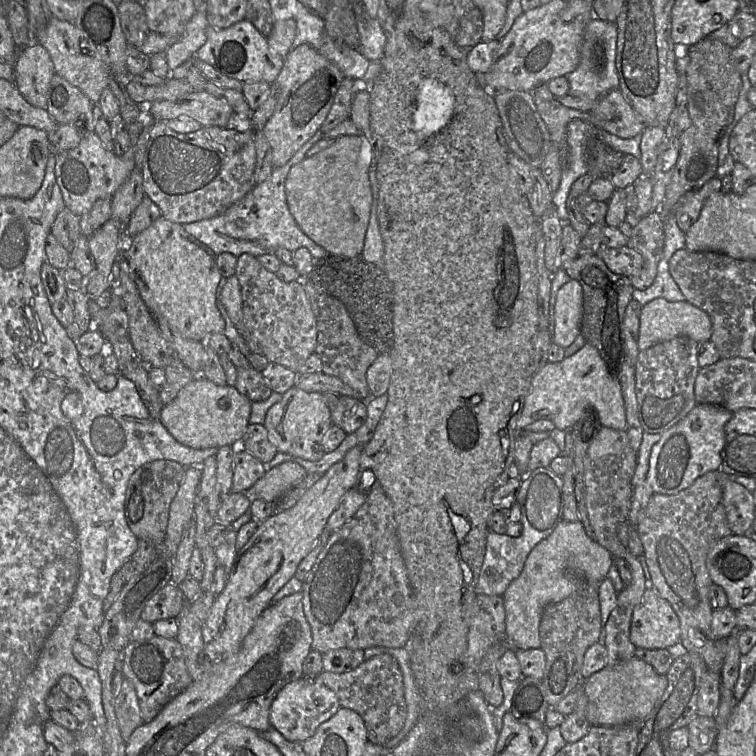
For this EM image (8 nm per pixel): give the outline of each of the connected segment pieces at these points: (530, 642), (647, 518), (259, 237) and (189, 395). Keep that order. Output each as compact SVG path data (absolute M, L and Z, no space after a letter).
M561 521L554 531L529 553L523 570L503 594L506 635L514 649L541 647L539 626L545 606L569 597L582 581L601 583L612 564L613 555L589 536L581 521Z
M721 469L710 471L699 478L688 488L673 494L654 493L637 525L637 531L644 547L644 556L650 571L650 587L669 601L680 620L680 642L688 652L700 656L709 670L720 673L727 653L727 640L717 638L711 631L712 613L714 608L710 602L710 588L714 583L706 565L711 548L723 537L733 535L723 505L723 485L726 480L736 475L728 475Z
M321 130L315 132L284 166L274 168L271 175L263 183L256 185L244 198L213 218L182 224L185 231L211 248L216 255L228 252L236 257L242 254L258 257L274 254L278 248L291 252L298 248L307 248L314 260L327 256L329 253L300 229L289 211L285 193L285 182L290 169L300 163L306 157L307 151L323 137Z
M197 376L186 384L176 398L163 406L160 422L181 444L204 449L239 445L249 425L252 402L242 395L235 386L219 386L212 381Z

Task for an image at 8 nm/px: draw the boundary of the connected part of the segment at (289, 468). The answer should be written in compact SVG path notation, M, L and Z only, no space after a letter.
M286 461L266 471L247 492L253 498L275 503L306 476L306 471L295 461Z

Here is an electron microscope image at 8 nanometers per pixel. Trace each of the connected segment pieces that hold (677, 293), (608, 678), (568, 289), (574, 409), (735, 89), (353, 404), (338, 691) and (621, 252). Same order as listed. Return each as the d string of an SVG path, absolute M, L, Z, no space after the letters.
M667 264L659 268L657 276L649 288L633 291L633 299L636 299L642 306L656 298L664 298L670 302L686 301L684 294L668 271Z
M636 656L624 663L606 666L583 681L583 689L589 701L587 720L592 726L643 724L663 695L667 683L665 675L659 674L650 664Z
M571 279L558 291L555 304L555 330L552 343L567 348L581 334L583 317L583 290Z
M588 343L575 354L565 357L558 363L546 363L533 375L530 390L524 400L523 411L516 423L516 436L525 434L526 427L540 419L549 419L557 429L571 430L587 407L594 407L597 410L602 426L626 431L625 405L618 378L608 371L597 349Z
M704 38L688 46L687 110L690 125L680 137L680 152L664 200L655 209L663 221L688 193L717 176L719 143L734 118L742 88L741 74L731 62L732 49L719 40Z
M346 395L339 396L336 407L331 410L332 424L339 426L347 434L351 434L360 428L366 418L366 401Z
M380 654L365 660L350 672L334 673L322 670L316 678L338 697L341 707L357 712L363 719L367 739L385 746L401 732L407 717L403 675L397 660L390 654Z
M601 246L597 255L614 273L631 277L639 273L643 266L642 255L632 247L608 248Z

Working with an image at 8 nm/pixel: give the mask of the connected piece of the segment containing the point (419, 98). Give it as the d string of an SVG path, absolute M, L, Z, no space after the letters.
M424 78L416 96L412 116L413 131L424 144L430 135L442 130L450 122L455 107L452 90L435 78Z

